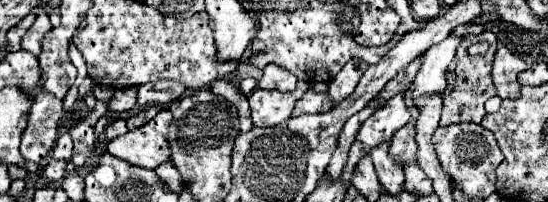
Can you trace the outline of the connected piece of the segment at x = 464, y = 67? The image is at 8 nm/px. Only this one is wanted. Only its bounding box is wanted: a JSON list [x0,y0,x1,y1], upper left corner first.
[440,31,496,127]

